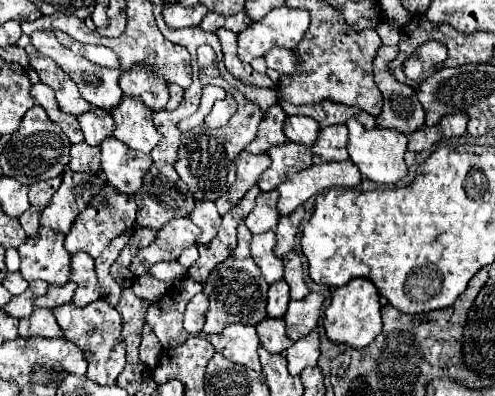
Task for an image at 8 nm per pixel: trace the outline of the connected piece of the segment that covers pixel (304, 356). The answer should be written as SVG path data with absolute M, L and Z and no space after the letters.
M313 330L309 336L297 340L291 348L285 350L285 358L289 362L291 376L301 374L303 368L307 368L307 366L317 366L319 346L321 346L319 334L317 334L317 330Z

